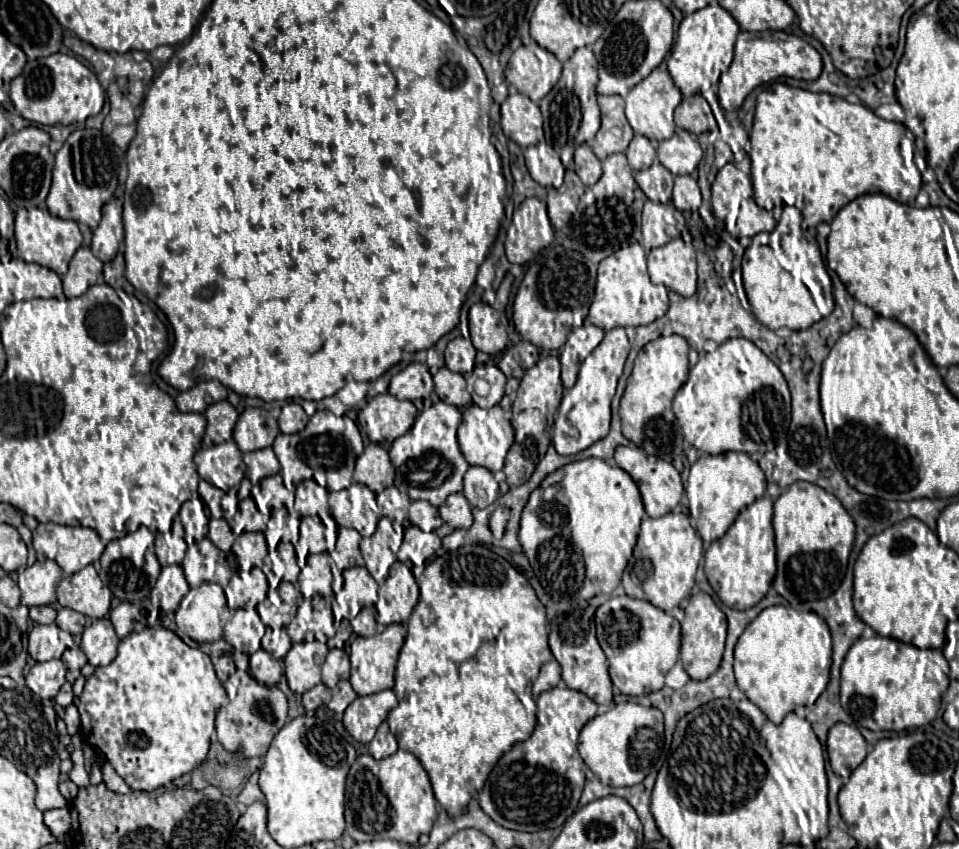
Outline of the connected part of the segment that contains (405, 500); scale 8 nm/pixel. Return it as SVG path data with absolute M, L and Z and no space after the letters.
M389 486L376 495L376 501L383 508L383 516L393 518L393 521L402 523L407 518L411 498L397 490L395 486Z

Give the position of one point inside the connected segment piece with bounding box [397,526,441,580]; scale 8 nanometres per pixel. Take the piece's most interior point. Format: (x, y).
(417, 546)

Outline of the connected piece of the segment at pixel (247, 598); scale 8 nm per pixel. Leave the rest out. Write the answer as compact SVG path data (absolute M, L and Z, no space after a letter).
M239 562L237 564L238 567L231 579L247 579L247 584L229 581L229 587L224 588L227 606L233 614L239 608L255 608L266 599L268 592L268 581L261 569L262 566L255 566L249 572L245 572L245 570L239 570Z

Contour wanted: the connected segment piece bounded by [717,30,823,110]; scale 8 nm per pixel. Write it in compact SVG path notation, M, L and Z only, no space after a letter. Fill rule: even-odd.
M741 32L735 44L735 58L733 58L733 66L729 66L729 70L725 74L721 74L719 80L719 104L725 110L737 110L745 96L755 90L759 84L781 78L781 76L789 76L789 78L797 78L797 80L817 80L821 74L823 62L821 62L821 54L803 38L797 36L787 36L785 40L765 40L761 36L755 36L753 32Z

